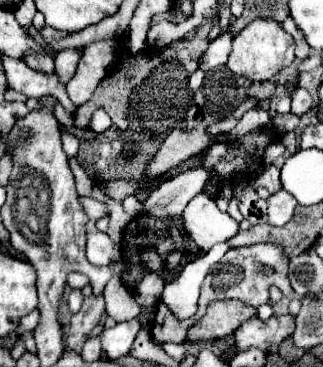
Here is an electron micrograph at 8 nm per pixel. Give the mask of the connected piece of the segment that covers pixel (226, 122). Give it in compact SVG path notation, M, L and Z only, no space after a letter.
M245 101L245 103L241 103L229 117L219 119L219 121L215 121L213 125L209 125L209 127L207 127L207 133L209 133L211 137L217 137L217 135L221 135L221 133L229 133L229 131L239 123L239 119L243 117L243 113L245 113L247 109L253 109L253 107L255 107L253 101Z

